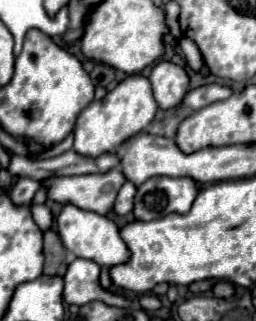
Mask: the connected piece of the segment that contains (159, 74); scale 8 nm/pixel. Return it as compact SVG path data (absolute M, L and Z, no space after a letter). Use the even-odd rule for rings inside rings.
M158 62L150 74L154 98L162 110L178 108L188 92L190 78L184 68L172 64L172 62Z

